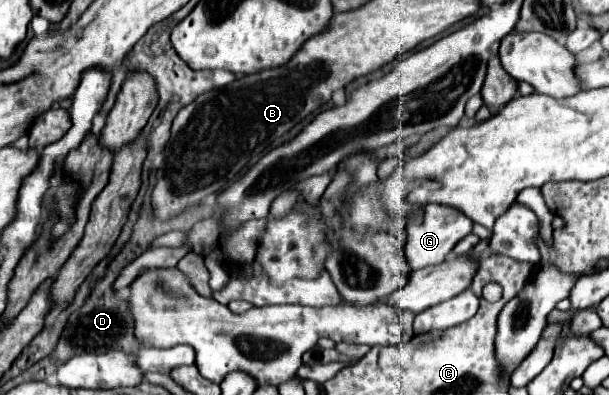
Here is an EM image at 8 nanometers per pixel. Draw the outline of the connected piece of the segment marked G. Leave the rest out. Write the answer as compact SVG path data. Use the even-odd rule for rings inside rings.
M436 203L424 205L422 221L418 221L418 215L414 217L414 213L410 213L406 225L406 261L410 269L422 269L442 263L446 255L452 251L452 247L470 231L472 231L472 221L466 219L466 215L462 215L460 211L454 211L452 207L446 205L436 205Z

